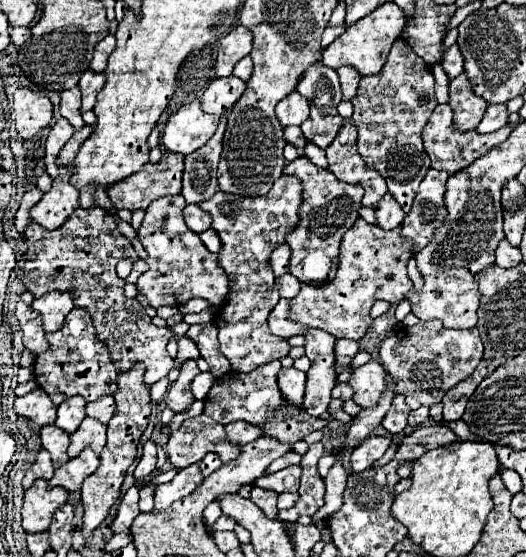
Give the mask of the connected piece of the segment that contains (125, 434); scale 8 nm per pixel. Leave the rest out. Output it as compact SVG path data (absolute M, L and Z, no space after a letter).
M133 367L125 373L121 373L117 381L119 381L119 389L113 395L117 407L115 407L115 413L113 413L111 421L107 423L107 445L99 455L101 465L93 475L89 475L83 481L83 487L81 487L81 503L83 503L83 509L85 509L83 527L81 527L83 539L89 539L91 533L109 517L111 509L117 505L119 495L121 495L121 483L125 479L127 469L131 467L131 463L137 457L137 443L139 443L141 433L147 427L149 413L151 413L149 387L143 383L143 369Z

